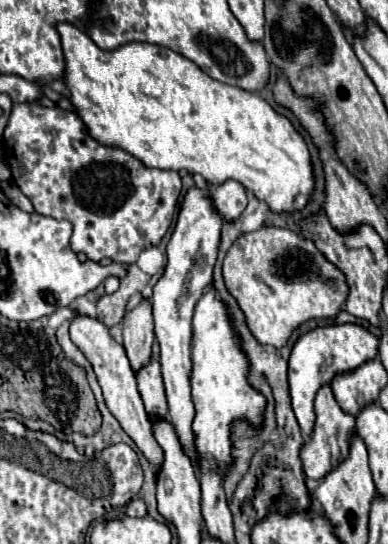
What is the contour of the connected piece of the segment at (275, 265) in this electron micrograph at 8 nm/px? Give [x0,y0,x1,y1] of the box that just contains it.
[223,227,349,349]

